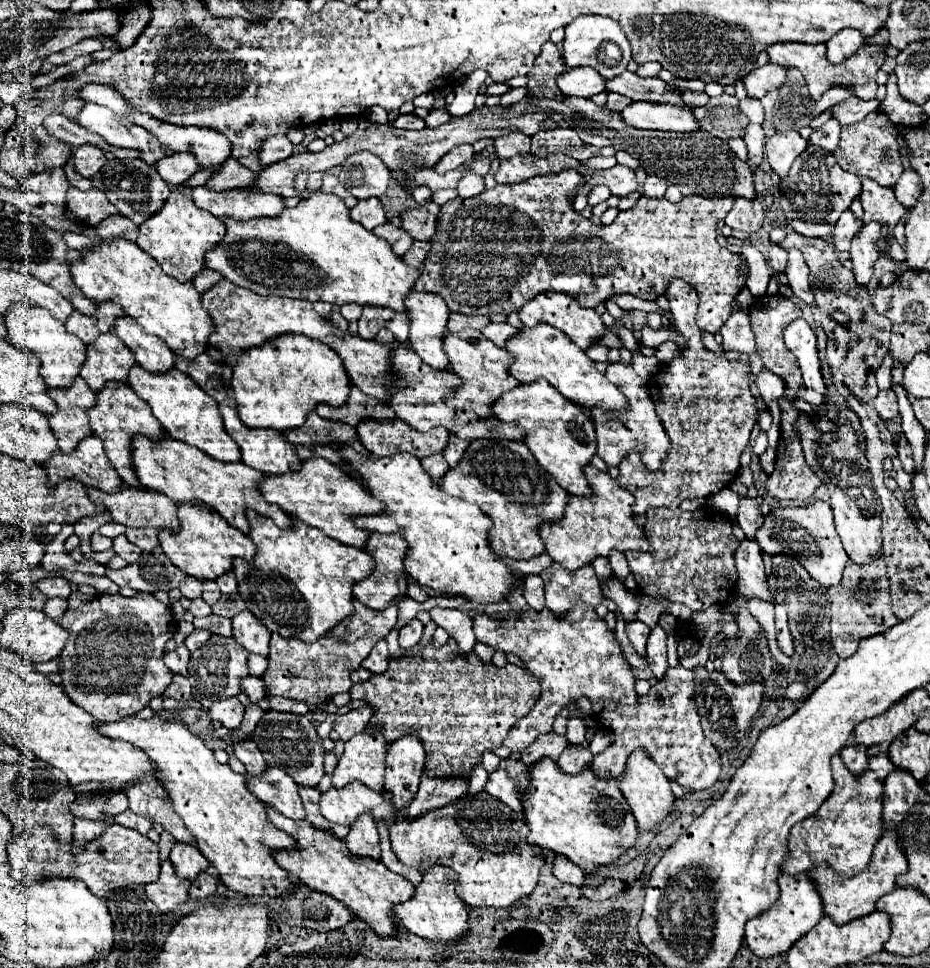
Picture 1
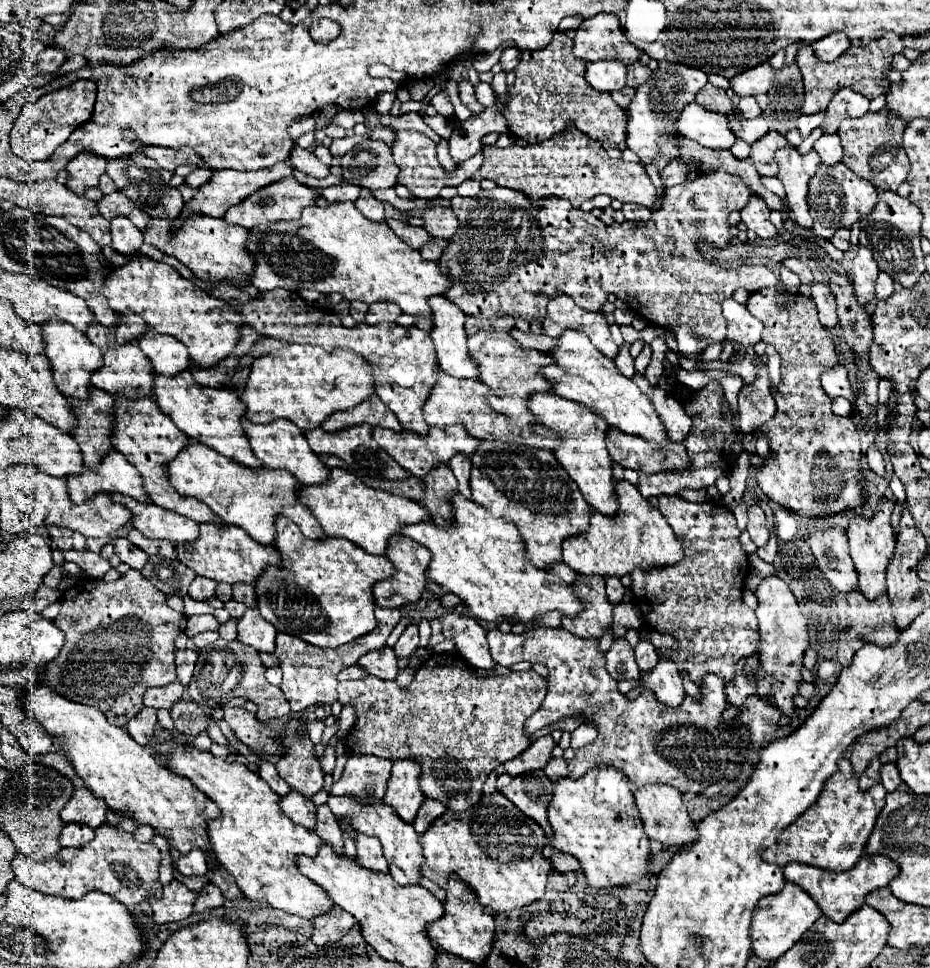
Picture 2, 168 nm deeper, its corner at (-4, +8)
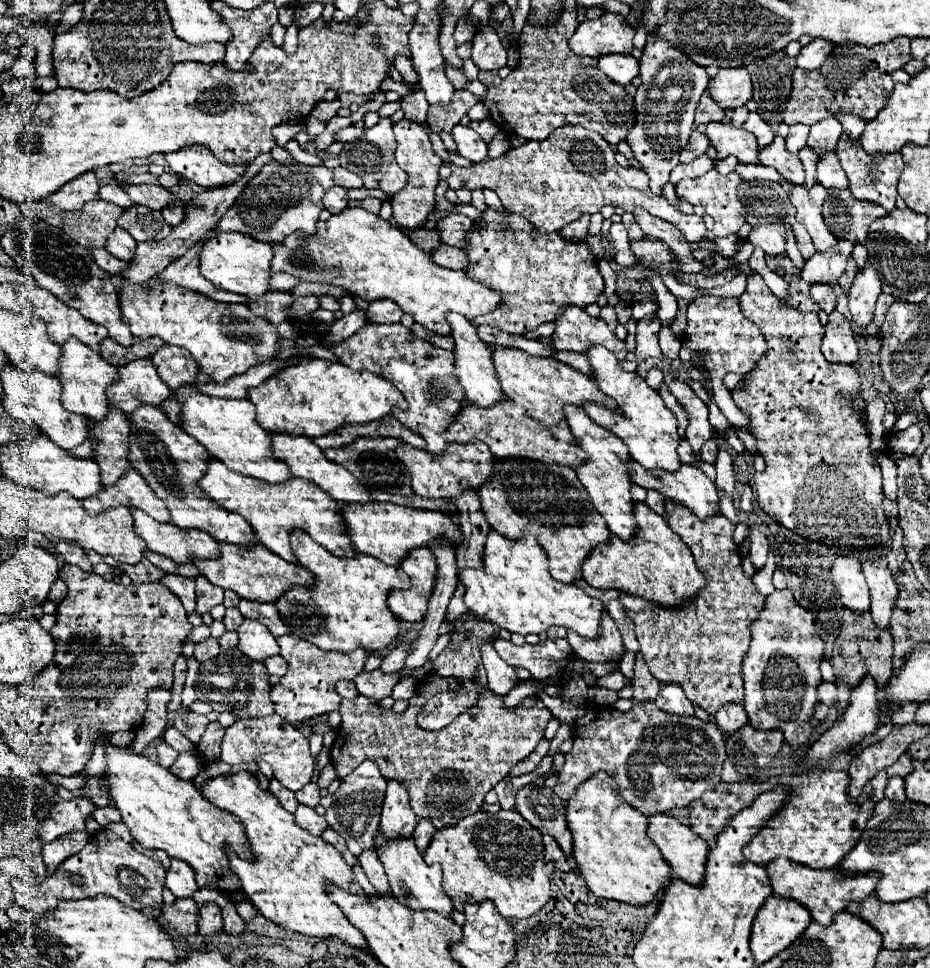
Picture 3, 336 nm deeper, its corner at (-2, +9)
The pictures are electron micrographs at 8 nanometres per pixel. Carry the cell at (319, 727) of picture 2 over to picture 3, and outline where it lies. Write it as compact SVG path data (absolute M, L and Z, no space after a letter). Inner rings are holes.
M280 715L234 721L226 729L220 759L230 765L236 765L242 761L264 759L266 763L272 765L274 777L290 791L302 789L312 779L312 771L314 771L314 759L310 755L308 737L300 729L294 729L294 725L284 721Z

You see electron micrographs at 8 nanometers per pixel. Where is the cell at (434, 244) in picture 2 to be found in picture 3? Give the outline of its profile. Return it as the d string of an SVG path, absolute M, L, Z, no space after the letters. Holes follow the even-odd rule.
M440 243L434 251L430 251L430 259L446 269L464 269L464 265L468 263L462 249L456 249L446 243Z

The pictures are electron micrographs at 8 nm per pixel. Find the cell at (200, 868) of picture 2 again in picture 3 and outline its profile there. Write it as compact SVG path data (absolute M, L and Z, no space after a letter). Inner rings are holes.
M172 859L172 865L166 873L166 887L176 897L192 897L194 891L198 889L194 879L194 869L180 859Z

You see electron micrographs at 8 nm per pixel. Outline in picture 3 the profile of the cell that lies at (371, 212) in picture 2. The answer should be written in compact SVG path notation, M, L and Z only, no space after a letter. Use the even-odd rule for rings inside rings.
M366 197L366 199L362 199L362 201L350 201L350 205L352 205L352 207L362 207L362 209L366 209L366 211L378 215L382 201L380 201L380 199L374 199L374 197Z

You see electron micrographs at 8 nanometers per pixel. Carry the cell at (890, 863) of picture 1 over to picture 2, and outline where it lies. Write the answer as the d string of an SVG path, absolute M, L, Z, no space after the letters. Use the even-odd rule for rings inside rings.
M880 854L876 856L862 856L858 860L858 864L842 874L834 874L828 870L818 870L814 866L806 866L806 864L798 864L798 862L790 862L784 866L784 878L788 882L794 882L796 886L800 886L804 892L810 894L810 898L818 904L818 908L822 910L822 914L834 922L844 922L854 910L858 910L864 904L864 896L872 890L884 888L888 886L890 878L898 876L898 866L894 864L894 860L884 858Z

